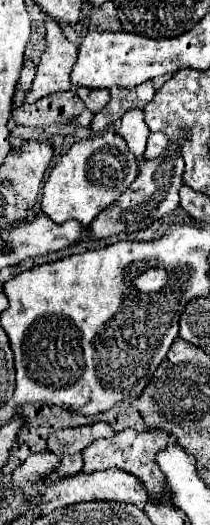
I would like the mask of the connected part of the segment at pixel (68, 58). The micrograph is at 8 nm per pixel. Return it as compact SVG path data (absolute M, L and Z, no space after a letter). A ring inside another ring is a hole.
M51 17L43 21L43 27L45 27L45 51L41 53L37 75L25 97L27 103L35 103L41 97L55 91L69 91L71 89L69 73L77 61L77 47L67 41L61 27Z

